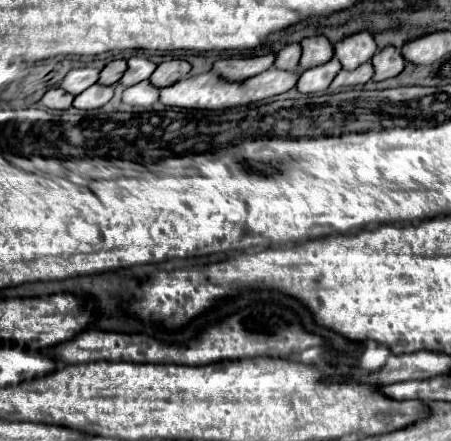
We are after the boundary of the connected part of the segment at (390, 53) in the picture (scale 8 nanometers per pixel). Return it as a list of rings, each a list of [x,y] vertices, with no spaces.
[[[385,47],[383,51],[379,51],[373,59],[373,69],[375,69],[375,75],[373,75],[373,81],[385,81],[385,79],[391,79],[395,75],[399,75],[405,67],[405,59],[401,55],[399,49],[395,47]]]

